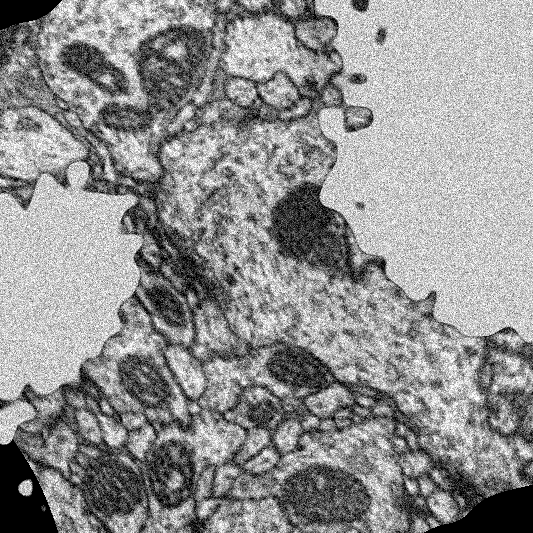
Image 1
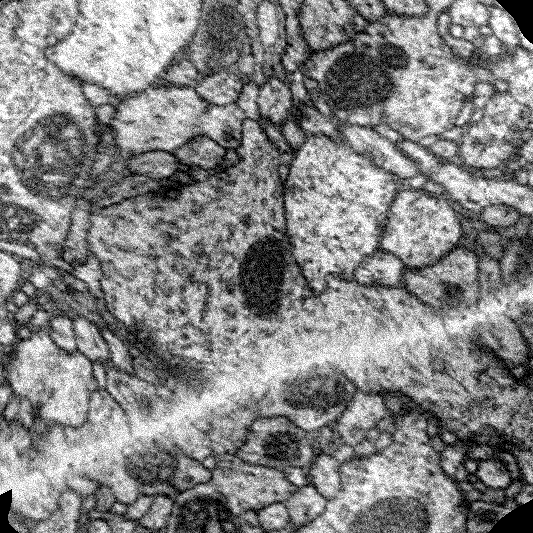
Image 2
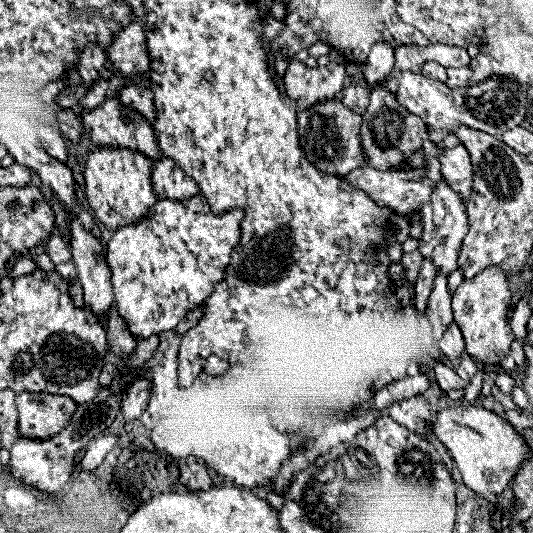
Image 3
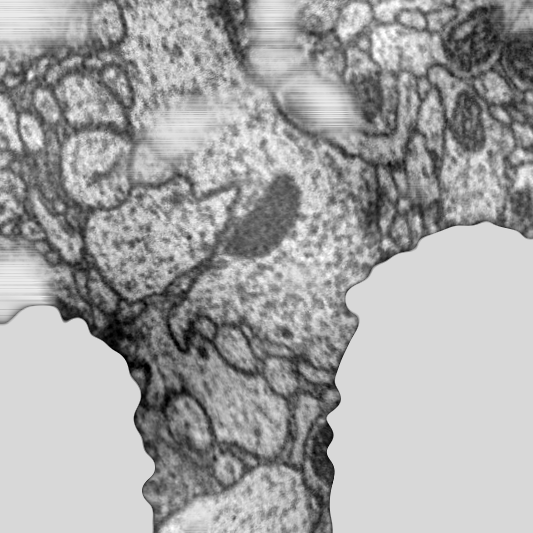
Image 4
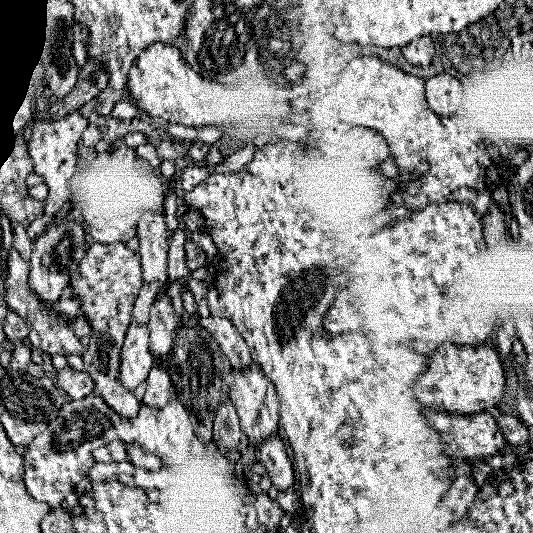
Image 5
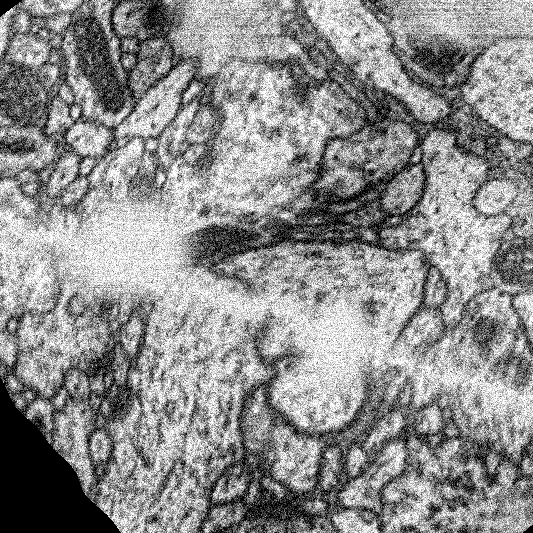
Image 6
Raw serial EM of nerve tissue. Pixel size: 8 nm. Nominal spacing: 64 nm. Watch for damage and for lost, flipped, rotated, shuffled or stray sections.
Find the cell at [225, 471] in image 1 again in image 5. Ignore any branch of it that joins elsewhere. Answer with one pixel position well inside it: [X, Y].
[137, 454]

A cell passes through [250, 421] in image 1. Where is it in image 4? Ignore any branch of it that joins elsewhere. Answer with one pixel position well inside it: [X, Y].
[369, 98]

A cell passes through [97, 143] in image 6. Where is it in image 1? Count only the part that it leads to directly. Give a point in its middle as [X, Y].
[190, 374]

